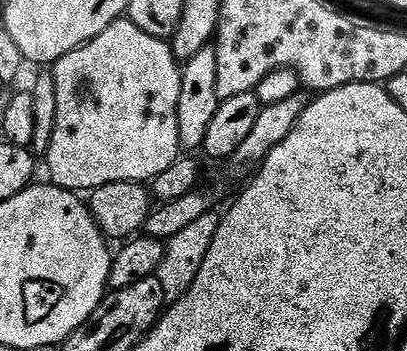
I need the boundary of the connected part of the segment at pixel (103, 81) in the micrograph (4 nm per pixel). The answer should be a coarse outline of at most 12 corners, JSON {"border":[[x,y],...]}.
{"border":[[116,20],[57,60],[51,183],[151,182],[203,149],[215,47]]}

